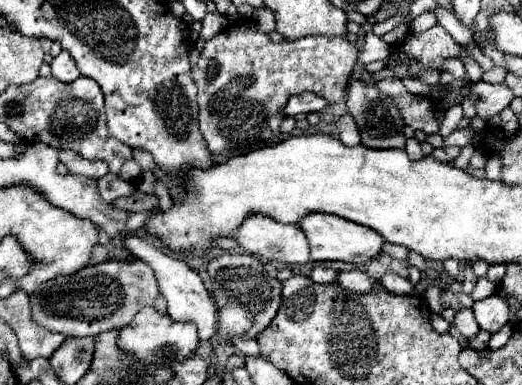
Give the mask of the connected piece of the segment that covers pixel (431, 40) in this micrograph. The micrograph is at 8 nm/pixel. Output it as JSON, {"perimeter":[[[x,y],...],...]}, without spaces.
{"perimeter":[[[435,25],[421,35],[409,35],[397,47],[397,51],[417,57],[425,67],[431,67],[431,69],[439,69],[443,59],[447,57],[465,57],[467,55],[465,49],[457,45],[441,25]]]}

